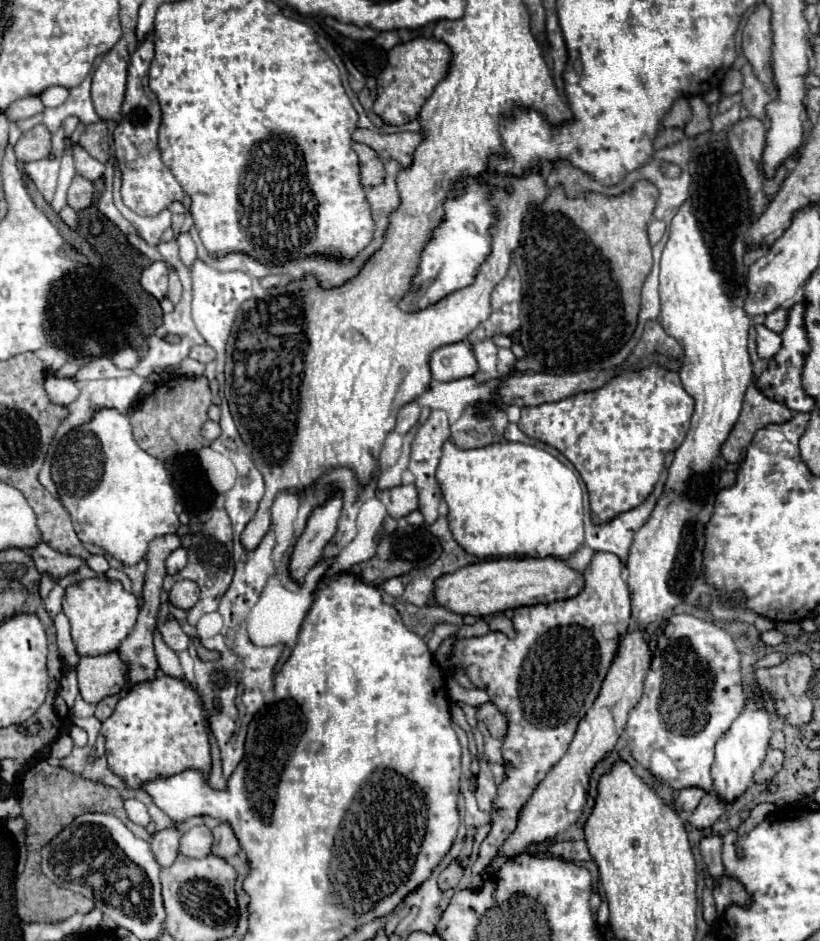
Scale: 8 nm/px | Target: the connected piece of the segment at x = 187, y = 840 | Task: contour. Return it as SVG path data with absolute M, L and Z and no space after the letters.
M195 826L181 836L179 854L189 858L203 858L211 852L211 844L213 844L211 830L207 826Z

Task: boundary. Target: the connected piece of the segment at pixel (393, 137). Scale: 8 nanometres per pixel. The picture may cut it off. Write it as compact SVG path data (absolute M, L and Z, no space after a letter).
M357 128L353 132L355 142L363 142L371 146L375 152L387 152L401 166L409 166L413 162L413 152L423 140L421 132L401 132L401 134L380 134L378 131Z

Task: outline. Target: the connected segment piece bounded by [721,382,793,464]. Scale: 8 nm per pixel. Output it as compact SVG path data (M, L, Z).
M749 384L745 400L743 400L743 410L733 426L729 438L721 446L721 454L727 462L741 462L745 458L745 448L751 444L751 438L755 432L767 424L773 422L787 422L793 416L785 404L777 404L775 400L769 400L763 396L763 392L753 384Z

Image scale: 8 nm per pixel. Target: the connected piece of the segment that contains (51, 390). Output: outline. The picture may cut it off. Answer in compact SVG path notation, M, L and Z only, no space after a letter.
M47 376L45 380L45 392L49 396L49 400L53 400L53 404L71 404L77 394L79 394L79 388L75 386L75 380L73 378L55 378L55 376Z

